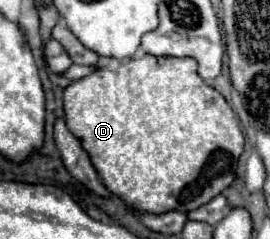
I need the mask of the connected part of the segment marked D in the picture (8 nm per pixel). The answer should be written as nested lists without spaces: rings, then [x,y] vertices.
[[[143,55],[141,59],[131,59],[127,63],[121,63],[117,71],[109,71],[109,69],[99,69],[79,81],[73,81],[71,85],[67,85],[63,89],[63,109],[65,109],[65,123],[69,127],[69,131],[81,141],[83,149],[89,153],[101,181],[105,183],[105,187],[123,197],[129,205],[133,205],[135,209],[143,209],[149,213],[163,213],[167,209],[175,209],[179,205],[179,211],[187,213],[191,209],[197,209],[201,205],[205,205],[207,201],[211,201],[215,195],[219,195],[225,187],[231,185],[231,181],[235,179],[235,165],[239,155],[243,153],[243,133],[239,129],[239,119],[233,113],[233,109],[229,107],[229,103],[225,101],[225,97],[215,91],[213,87],[209,87],[199,75],[197,75],[197,61],[191,57],[153,57],[153,55]]]

